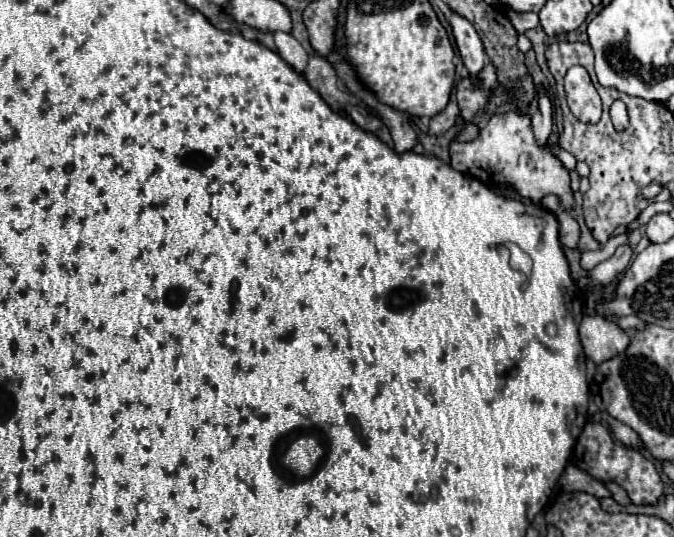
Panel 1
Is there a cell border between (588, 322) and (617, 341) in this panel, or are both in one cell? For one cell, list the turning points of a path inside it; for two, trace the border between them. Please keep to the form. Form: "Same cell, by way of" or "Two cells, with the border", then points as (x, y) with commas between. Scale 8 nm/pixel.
Same cell, by way of (602, 336)

